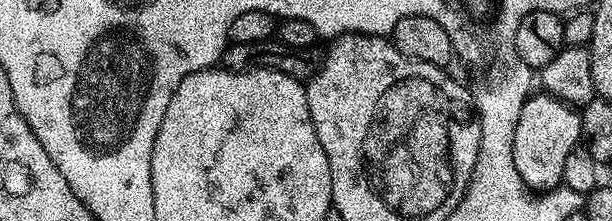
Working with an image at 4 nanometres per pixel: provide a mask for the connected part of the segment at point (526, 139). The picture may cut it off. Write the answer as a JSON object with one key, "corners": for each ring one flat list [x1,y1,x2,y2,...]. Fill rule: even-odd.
{"corners":[[547,94,529,95,528,101,522,106,522,114,518,114,518,126,514,130,514,167,522,174,522,182,533,190,551,190,564,179,562,169,566,166,566,157,570,150,578,147,582,140,580,114,573,105,564,104,556,96]]}

